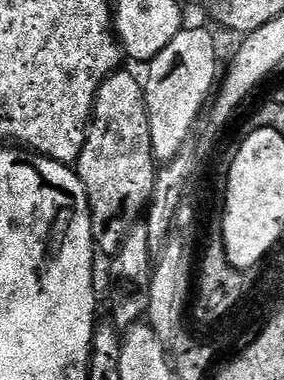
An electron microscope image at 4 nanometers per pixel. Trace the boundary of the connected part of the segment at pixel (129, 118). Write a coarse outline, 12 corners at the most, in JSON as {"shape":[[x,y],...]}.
{"shape":[[141,79],[98,88],[74,164],[92,245],[116,254],[152,201]]}

